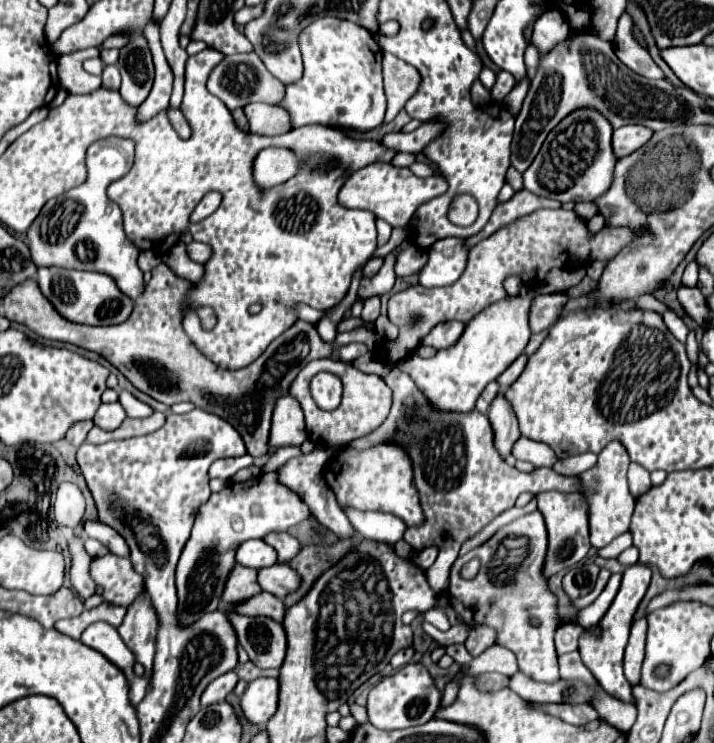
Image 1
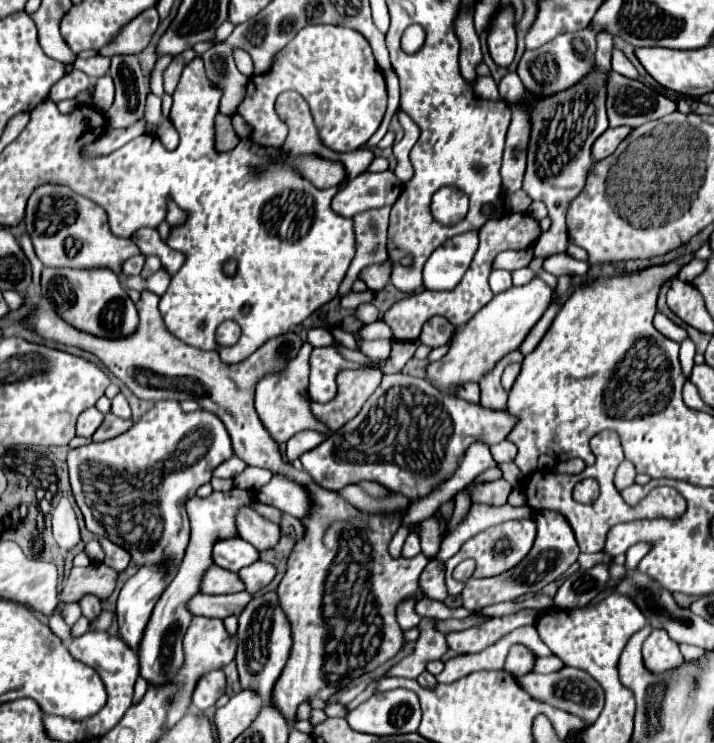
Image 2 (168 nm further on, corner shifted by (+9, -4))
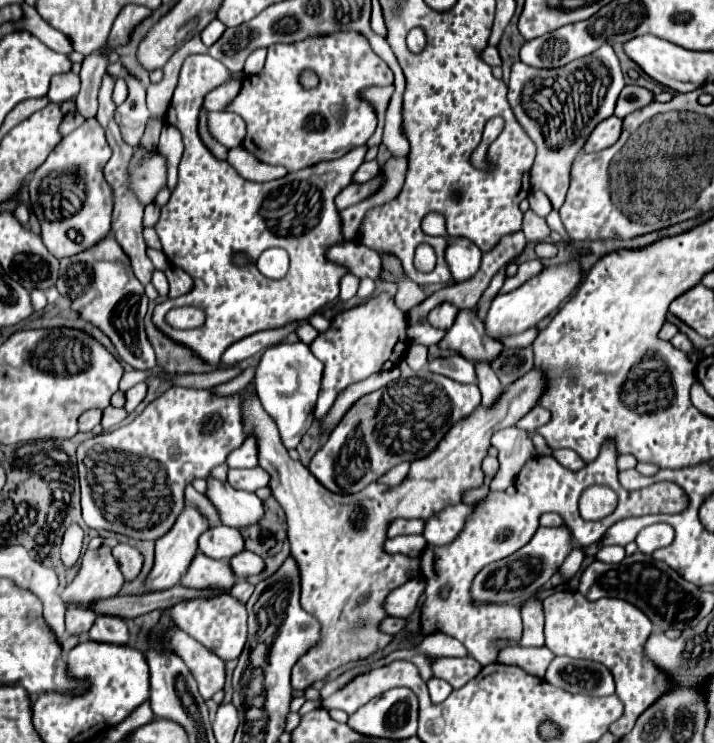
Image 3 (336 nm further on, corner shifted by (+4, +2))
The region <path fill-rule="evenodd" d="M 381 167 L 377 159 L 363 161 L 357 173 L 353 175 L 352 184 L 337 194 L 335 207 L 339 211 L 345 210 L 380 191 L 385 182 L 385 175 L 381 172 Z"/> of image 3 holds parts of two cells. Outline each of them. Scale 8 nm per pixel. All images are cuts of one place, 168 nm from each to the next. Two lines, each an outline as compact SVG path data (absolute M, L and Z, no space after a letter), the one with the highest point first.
M377 159L371 161L363 161L363 164L359 166L357 173L353 175L352 182L368 182L371 178L374 178L378 172L381 171L381 165Z
M381 171L368 182L352 182L352 184L349 184L349 186L343 188L343 190L337 194L335 198L335 207L339 211L342 211L349 208L349 206L359 204L362 200L380 191L380 188L384 186L384 182L385 175Z

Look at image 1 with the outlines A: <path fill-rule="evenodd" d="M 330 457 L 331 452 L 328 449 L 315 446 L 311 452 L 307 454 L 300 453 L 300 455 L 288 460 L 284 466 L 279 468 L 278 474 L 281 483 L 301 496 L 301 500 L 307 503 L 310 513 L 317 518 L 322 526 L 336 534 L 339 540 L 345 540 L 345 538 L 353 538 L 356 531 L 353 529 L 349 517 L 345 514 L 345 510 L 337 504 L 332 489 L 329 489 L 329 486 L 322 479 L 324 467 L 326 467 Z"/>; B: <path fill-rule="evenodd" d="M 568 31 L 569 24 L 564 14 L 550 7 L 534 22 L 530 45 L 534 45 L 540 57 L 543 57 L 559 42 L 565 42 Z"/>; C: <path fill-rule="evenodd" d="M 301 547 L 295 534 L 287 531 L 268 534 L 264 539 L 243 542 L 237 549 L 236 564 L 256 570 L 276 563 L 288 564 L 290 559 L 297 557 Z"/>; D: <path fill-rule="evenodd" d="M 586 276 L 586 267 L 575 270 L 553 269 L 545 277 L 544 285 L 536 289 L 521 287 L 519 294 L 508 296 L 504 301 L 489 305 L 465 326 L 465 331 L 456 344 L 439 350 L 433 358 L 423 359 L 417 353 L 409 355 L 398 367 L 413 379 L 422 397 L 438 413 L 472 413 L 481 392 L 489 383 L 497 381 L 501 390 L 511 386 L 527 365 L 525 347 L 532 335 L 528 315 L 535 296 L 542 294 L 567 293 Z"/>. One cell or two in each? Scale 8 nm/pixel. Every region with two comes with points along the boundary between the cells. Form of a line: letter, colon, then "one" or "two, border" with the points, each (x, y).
A: one
B: one
C: two, border (264, 539), (275, 550), (277, 562)
D: two, border (523, 353), (508, 366), (496, 380)

